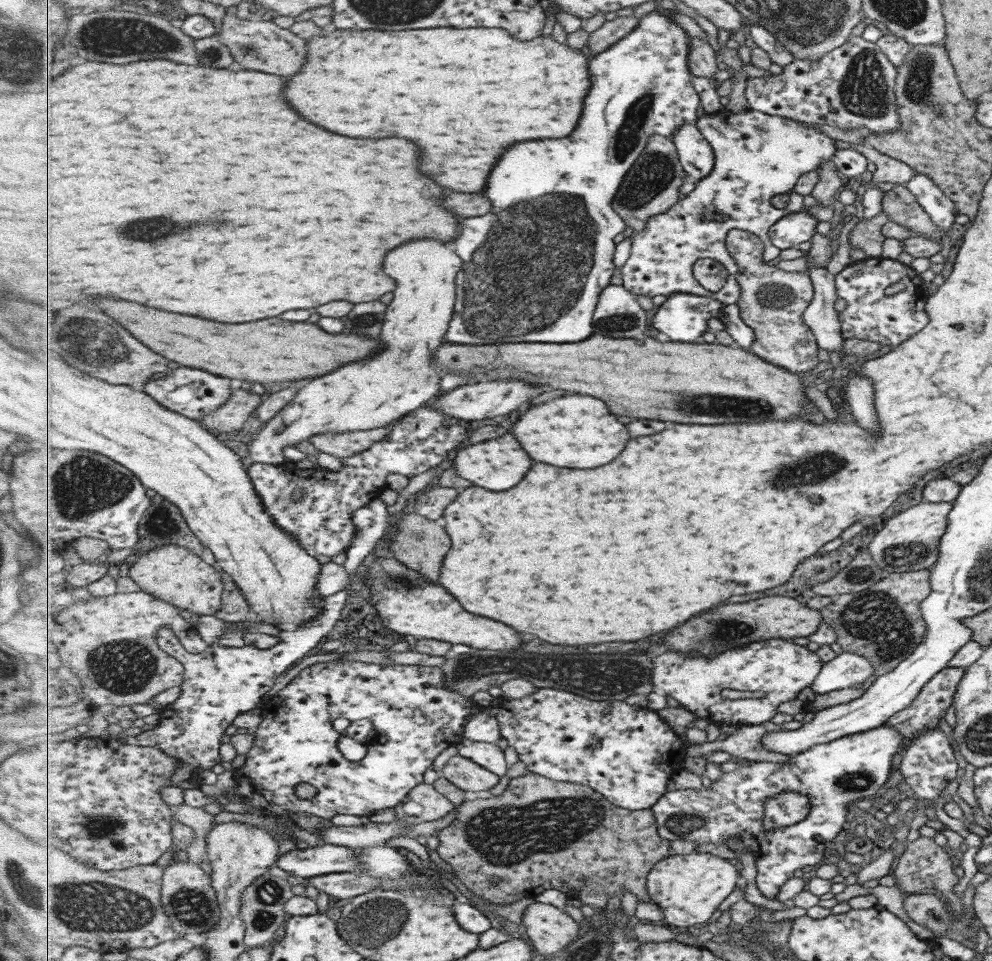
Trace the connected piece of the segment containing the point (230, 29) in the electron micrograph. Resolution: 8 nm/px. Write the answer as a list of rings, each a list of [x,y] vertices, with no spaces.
[[[236,6],[226,10],[222,27],[216,35],[227,48],[230,48],[235,64],[238,63],[243,70],[259,70],[259,72],[289,76],[299,72],[307,58],[308,40],[299,38],[289,29],[277,26],[269,16],[259,21],[238,18]]]

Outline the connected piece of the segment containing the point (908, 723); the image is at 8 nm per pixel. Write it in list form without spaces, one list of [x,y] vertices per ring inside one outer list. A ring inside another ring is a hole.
[[[958,666],[942,668],[936,675],[925,681],[924,686],[921,687],[916,698],[912,700],[909,706],[902,708],[888,719],[885,719],[884,724],[891,724],[892,728],[896,728],[905,748],[924,728],[938,727],[937,722],[939,722],[939,718],[943,717],[945,710],[952,705],[956,684],[960,681],[964,670],[965,668],[959,668]]]

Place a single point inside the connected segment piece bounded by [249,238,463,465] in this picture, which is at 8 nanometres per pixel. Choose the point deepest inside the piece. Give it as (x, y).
(376, 392)

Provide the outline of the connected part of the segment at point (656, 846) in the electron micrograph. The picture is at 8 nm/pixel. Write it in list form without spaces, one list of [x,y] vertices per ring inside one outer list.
[[[529,772],[524,776],[511,780],[506,790],[500,795],[491,795],[485,799],[465,800],[463,804],[459,805],[454,822],[439,834],[439,846],[436,852],[455,872],[456,884],[463,890],[471,892],[477,898],[485,900],[485,902],[507,906],[511,903],[517,903],[521,899],[532,899],[541,894],[541,892],[545,892],[545,890],[555,889],[563,892],[565,895],[570,894],[575,898],[579,898],[579,900],[591,906],[594,910],[601,910],[606,908],[609,896],[617,895],[621,897],[623,892],[637,895],[640,901],[651,903],[652,897],[649,894],[648,876],[657,863],[669,857],[669,850],[671,850],[671,841],[660,835],[655,814],[651,809],[633,811],[618,808],[613,802],[608,800],[608,797],[603,796],[603,794],[589,786],[555,781]]]

